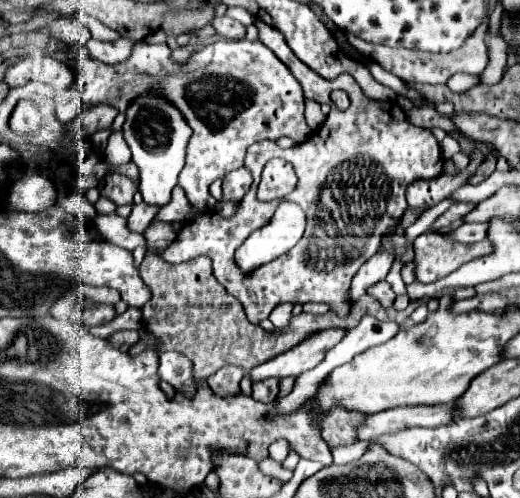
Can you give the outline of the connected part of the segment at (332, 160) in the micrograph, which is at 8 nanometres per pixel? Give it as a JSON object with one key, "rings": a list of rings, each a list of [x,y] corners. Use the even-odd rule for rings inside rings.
{"rings":[[[254,21],[254,25],[258,27],[258,39],[272,49],[274,55],[286,63],[300,81],[305,98],[322,103],[332,89],[348,89],[352,103],[346,111],[332,109],[324,125],[302,145],[280,149],[274,141],[254,143],[246,153],[246,167],[254,175],[254,185],[240,201],[236,215],[232,219],[224,219],[216,211],[206,211],[196,221],[184,225],[184,229],[178,233],[178,239],[160,251],[160,257],[174,265],[186,263],[200,255],[210,257],[214,263],[214,277],[242,303],[250,323],[260,323],[280,303],[304,305],[310,301],[328,303],[334,313],[346,317],[350,313],[350,303],[346,299],[350,281],[356,271],[376,255],[384,239],[396,245],[396,261],[402,261],[402,265],[414,261],[412,243],[400,227],[402,215],[408,209],[406,187],[420,179],[440,177],[444,159],[442,153],[438,153],[438,141],[430,129],[412,125],[396,101],[384,103],[366,97],[348,73],[334,81],[322,79],[318,73],[310,71],[290,51],[290,47],[286,47],[284,35],[278,29],[262,21]],[[272,157],[290,161],[298,175],[298,187],[288,195],[288,199],[300,203],[304,209],[308,221],[306,233],[290,253],[264,267],[258,267],[252,271],[252,275],[244,275],[234,263],[234,251],[252,231],[270,221],[280,203],[278,199],[270,203],[256,199],[260,173],[266,161]]]}

